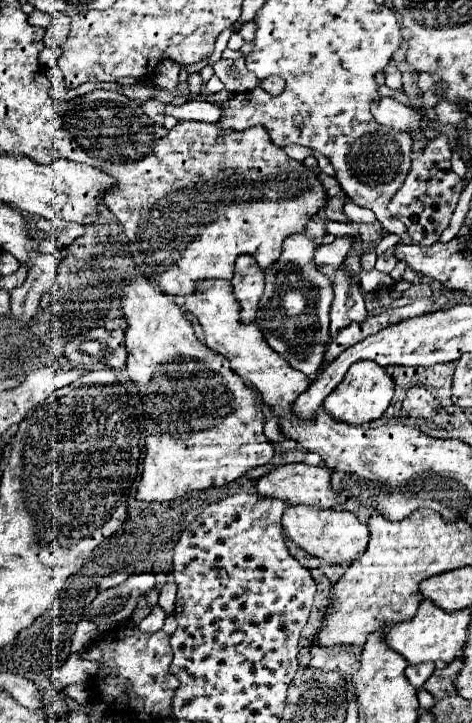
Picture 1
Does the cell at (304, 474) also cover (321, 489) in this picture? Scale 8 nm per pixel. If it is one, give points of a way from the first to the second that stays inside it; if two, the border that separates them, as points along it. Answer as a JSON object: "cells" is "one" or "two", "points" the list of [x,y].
{"cells":"one","points":[[315,483]]}

